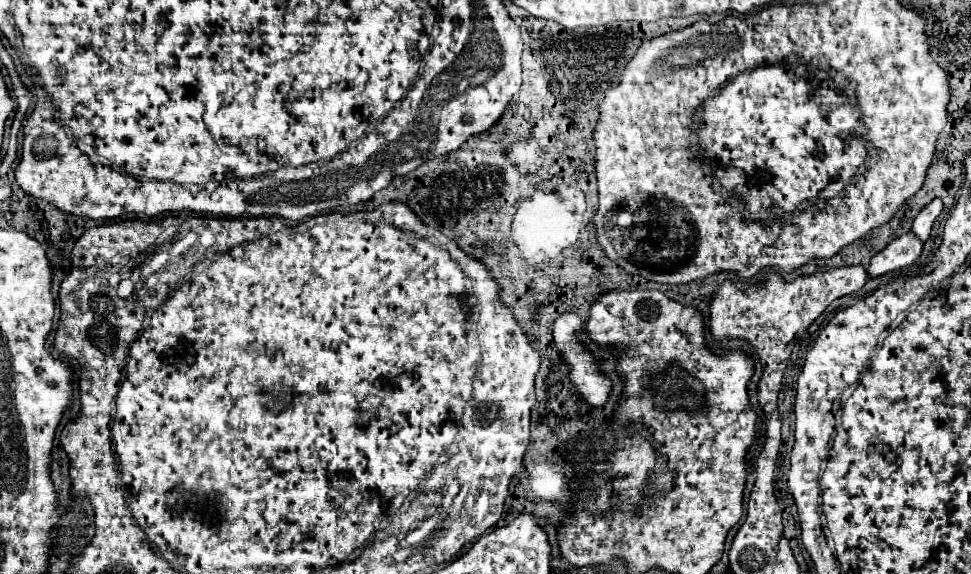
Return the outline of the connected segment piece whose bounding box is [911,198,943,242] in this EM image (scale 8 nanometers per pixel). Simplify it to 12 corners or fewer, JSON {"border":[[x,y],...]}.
{"border":[[935,198],[917,214],[911,230],[923,242],[943,210]]}

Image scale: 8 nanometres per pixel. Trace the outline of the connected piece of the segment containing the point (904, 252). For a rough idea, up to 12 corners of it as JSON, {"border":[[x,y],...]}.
{"border":[[907,232],[887,244],[867,268],[881,276],[919,258],[923,242]]}

